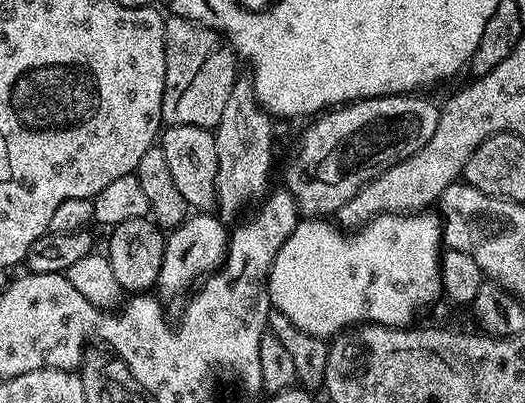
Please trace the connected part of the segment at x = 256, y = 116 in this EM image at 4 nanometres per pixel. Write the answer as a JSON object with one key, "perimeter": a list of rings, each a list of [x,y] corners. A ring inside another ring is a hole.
{"perimeter":[[[237,80],[231,87],[231,95],[227,95],[223,119],[219,119],[215,130],[215,147],[219,151],[219,171],[215,175],[216,208],[222,218],[240,218],[249,200],[264,187],[273,165],[273,124],[274,118],[257,102],[252,80]]]}

